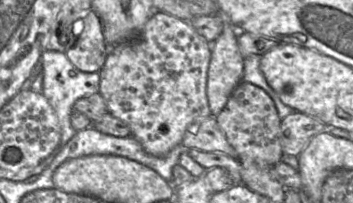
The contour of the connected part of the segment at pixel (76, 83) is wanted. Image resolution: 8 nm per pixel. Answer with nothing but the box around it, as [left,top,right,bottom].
[29,50,100,176]

